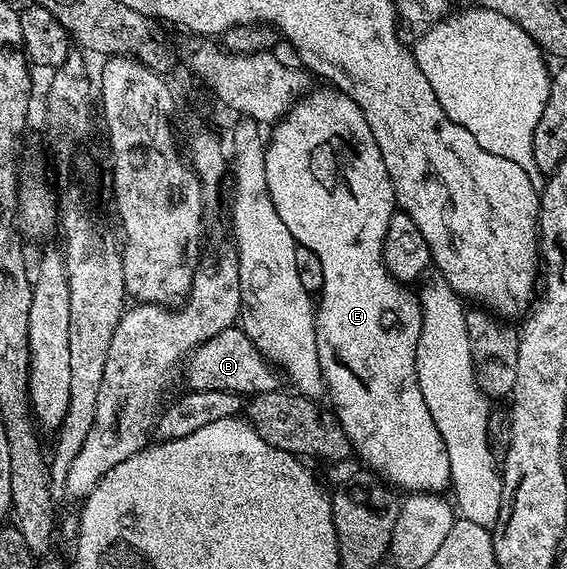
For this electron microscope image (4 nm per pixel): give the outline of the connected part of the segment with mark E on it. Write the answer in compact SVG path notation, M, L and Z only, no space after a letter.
M334 87L312 88L310 92L299 98L281 121L274 122L272 133L265 145L265 183L269 183L269 195L273 199L273 207L277 207L277 215L289 227L289 235L302 248L313 251L317 259L321 259L323 268L323 288L317 301L315 314L315 334L317 335L317 359L323 368L323 378L327 381L327 393L335 406L335 418L341 423L345 435L351 440L351 448L364 461L364 466L378 473L388 485L407 493L443 493L450 486L451 472L449 471L449 451L445 451L445 443L441 439L441 431L437 431L437 423L433 423L433 415L429 415L429 407L425 407L425 399L421 395L421 387L415 374L417 359L417 343L421 339L423 312L416 290L403 284L387 270L383 261L383 240L389 229L390 217L395 214L395 192L389 179L389 171L385 171L385 159L381 159L381 147L377 147L377 139L373 139L373 131L369 131L369 123L349 99L349 95L340 93Z

